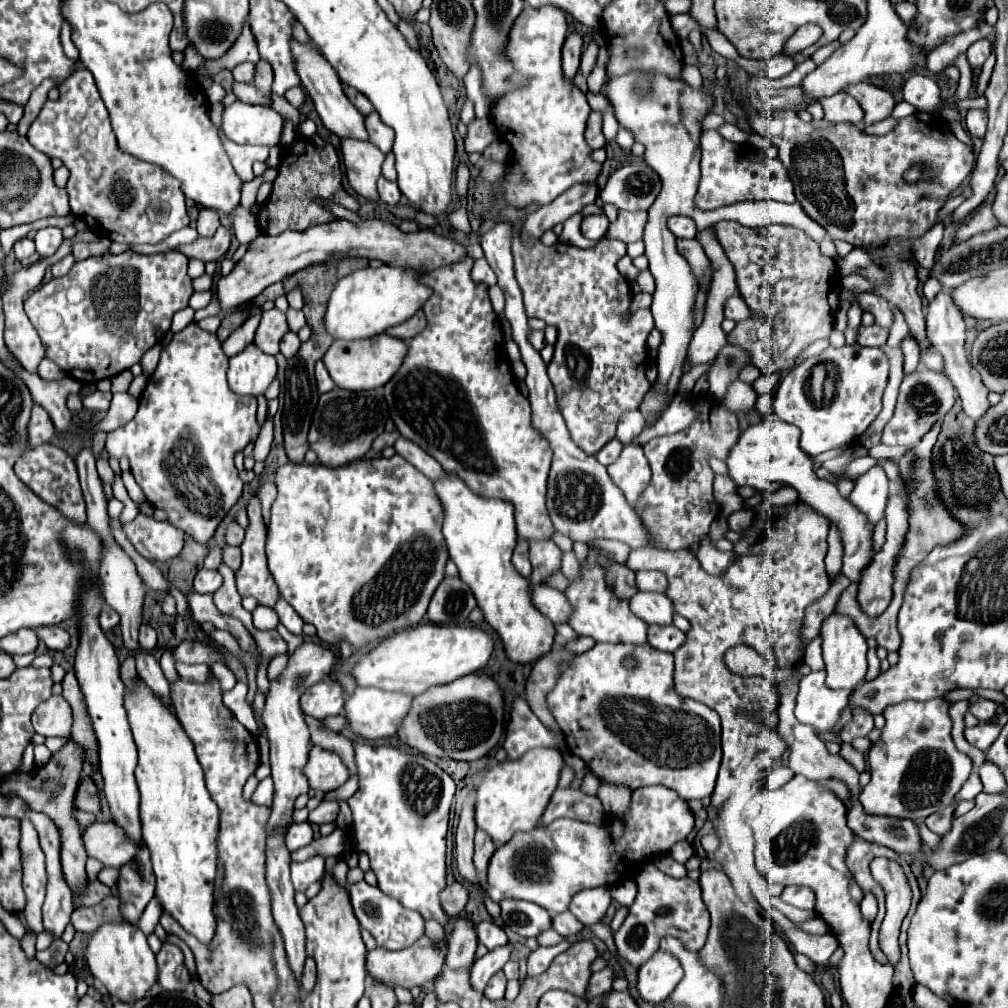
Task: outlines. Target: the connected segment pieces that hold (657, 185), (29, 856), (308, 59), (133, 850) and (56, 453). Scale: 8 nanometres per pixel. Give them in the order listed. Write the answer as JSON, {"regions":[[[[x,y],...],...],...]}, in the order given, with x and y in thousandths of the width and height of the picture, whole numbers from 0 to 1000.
{"regions":[[[[628,161],[618,167],[614,167],[604,179],[602,185],[596,188],[596,198],[610,202],[614,208],[644,208],[644,204],[650,200],[652,192],[656,188],[656,177],[648,167],[644,167],[640,161]]],[[[21,813],[21,847],[23,847],[23,883],[27,899],[23,903],[27,919],[33,927],[43,925],[41,899],[45,893],[45,849],[39,841],[37,823],[29,813]]],[[[289,38],[289,50],[291,50],[291,60],[293,60],[293,69],[299,77],[299,85],[305,89],[307,97],[313,103],[313,109],[320,121],[320,125],[328,131],[332,131],[336,137],[354,137],[354,139],[364,139],[364,129],[362,129],[362,117],[354,111],[354,107],[346,101],[346,97],[340,91],[338,79],[332,73],[330,65],[307,44],[299,44],[293,38]]],[[[94,815],[82,823],[82,841],[102,859],[118,861],[136,847],[136,837],[112,815]]],[[[45,440],[45,442],[37,442],[37,446],[29,446],[25,448],[25,452],[21,452],[15,458],[15,470],[47,500],[55,502],[64,514],[68,514],[70,518],[76,520],[84,520],[86,512],[84,512],[84,496],[80,490],[80,482],[78,482],[78,472],[76,472],[76,464],[72,454],[59,442],[55,440]]]]}

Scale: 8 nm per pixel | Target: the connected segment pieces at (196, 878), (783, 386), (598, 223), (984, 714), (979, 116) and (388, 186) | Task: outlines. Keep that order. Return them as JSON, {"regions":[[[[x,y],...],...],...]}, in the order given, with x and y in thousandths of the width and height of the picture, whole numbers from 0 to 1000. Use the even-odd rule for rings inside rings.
{"regions":[[[[136,677],[134,683],[124,685],[124,704],[128,710],[132,734],[136,738],[136,762],[134,772],[140,786],[140,821],[142,821],[142,833],[148,839],[152,865],[156,869],[156,881],[154,889],[160,893],[162,903],[166,903],[176,915],[191,927],[197,935],[207,937],[213,927],[213,907],[211,907],[211,883],[213,883],[213,869],[215,869],[215,823],[217,823],[217,802],[209,794],[199,758],[193,750],[191,736],[184,728],[180,716],[176,714],[174,706],[164,700],[164,696],[156,696],[152,692],[152,685],[144,681],[144,677]]],[[[850,341],[834,343],[834,345],[818,345],[813,353],[805,353],[797,357],[775,375],[767,395],[767,409],[775,417],[789,421],[795,427],[793,442],[797,448],[809,454],[814,448],[844,442],[854,435],[860,423],[874,409],[874,393],[880,383],[880,373],[882,373],[880,353],[872,345],[860,345]]],[[[592,212],[592,214],[580,214],[576,220],[576,230],[580,236],[584,238],[594,238],[604,226],[604,218],[600,212]]],[[[973,692],[973,694],[969,694],[961,704],[975,716],[975,714],[981,714],[981,712],[985,712],[987,708],[989,708],[989,702],[991,702],[991,696],[985,696],[985,694],[977,694],[977,692]]],[[[961,109],[957,115],[957,123],[959,123],[959,131],[963,133],[963,137],[975,137],[979,131],[977,109]]],[[[378,177],[374,181],[374,188],[376,188],[376,196],[382,200],[382,202],[394,202],[396,196],[398,196],[398,188],[392,181],[386,181],[384,177]]]]}

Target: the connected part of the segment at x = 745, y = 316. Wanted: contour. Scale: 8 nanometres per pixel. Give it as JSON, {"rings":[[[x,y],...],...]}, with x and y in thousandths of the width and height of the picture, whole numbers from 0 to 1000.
{"rings":[[[725,294],[719,302],[719,315],[725,315],[729,319],[735,319],[735,317],[745,317],[745,310],[743,310],[743,304],[737,300],[735,294]]]}

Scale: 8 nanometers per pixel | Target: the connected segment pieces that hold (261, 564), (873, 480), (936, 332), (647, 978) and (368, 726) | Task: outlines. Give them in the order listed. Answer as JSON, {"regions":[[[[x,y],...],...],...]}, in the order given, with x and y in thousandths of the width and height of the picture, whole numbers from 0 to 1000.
{"regions":[[[[255,492],[249,494],[245,510],[247,510],[247,524],[243,530],[243,538],[239,540],[241,560],[233,567],[235,587],[239,591],[251,591],[261,601],[273,601],[277,585],[269,567],[265,565],[265,554],[263,554],[265,526],[261,520],[259,498]]],[[[866,462],[862,468],[854,470],[848,476],[848,484],[842,492],[844,500],[856,508],[864,520],[870,520],[876,514],[878,500],[882,492],[882,474],[874,462]]],[[[932,290],[928,294],[928,298],[922,300],[920,306],[920,337],[924,341],[924,345],[928,349],[932,349],[936,353],[936,361],[938,361],[938,373],[943,377],[943,381],[947,383],[953,399],[955,399],[955,407],[965,415],[971,417],[977,407],[983,403],[979,399],[979,385],[973,379],[973,373],[969,371],[969,367],[963,363],[963,357],[957,349],[957,319],[955,319],[955,312],[949,308],[949,304],[945,302],[945,298],[941,296],[939,290]]],[[[652,942],[644,954],[640,954],[634,960],[634,986],[640,994],[654,996],[658,994],[676,972],[676,956],[666,946],[660,946],[660,942]]],[[[352,683],[348,688],[348,694],[342,694],[340,710],[344,712],[346,724],[360,732],[360,734],[374,734],[374,732],[386,732],[394,728],[394,722],[398,720],[398,714],[406,706],[410,690],[398,688],[398,687],[382,687],[376,683]]]]}

